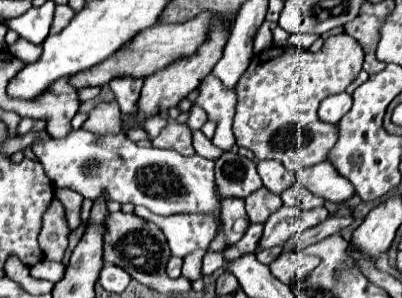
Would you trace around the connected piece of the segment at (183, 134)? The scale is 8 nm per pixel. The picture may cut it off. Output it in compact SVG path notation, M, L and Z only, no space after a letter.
M170 120L166 128L160 132L158 138L152 140L152 146L156 148L172 148L180 152L182 156L192 156L194 146L192 146L192 130L188 124L178 124L176 120Z

